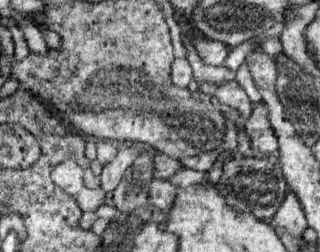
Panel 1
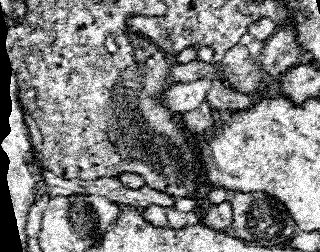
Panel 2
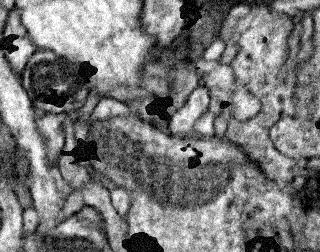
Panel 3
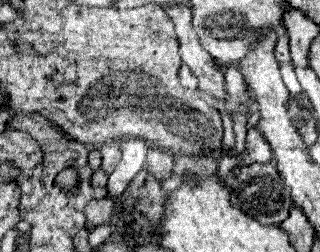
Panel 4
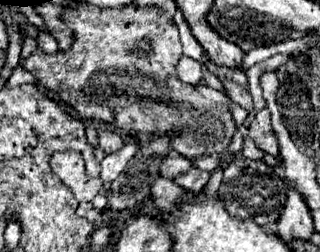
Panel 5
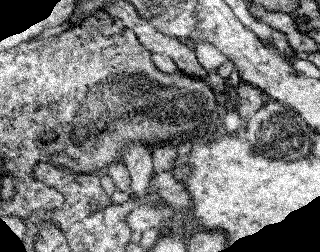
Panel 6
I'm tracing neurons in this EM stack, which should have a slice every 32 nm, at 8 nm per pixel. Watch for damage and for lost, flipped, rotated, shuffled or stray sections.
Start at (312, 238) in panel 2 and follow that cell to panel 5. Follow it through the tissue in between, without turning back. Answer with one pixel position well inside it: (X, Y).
(297, 221)

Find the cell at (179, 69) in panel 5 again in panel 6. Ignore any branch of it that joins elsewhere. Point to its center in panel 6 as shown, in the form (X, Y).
(165, 64)

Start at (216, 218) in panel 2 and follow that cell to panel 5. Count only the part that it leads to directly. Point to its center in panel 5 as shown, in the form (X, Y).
(261, 130)

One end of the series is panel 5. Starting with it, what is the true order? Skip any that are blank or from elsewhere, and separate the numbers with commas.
5, 1, 3, 4, 6, 2

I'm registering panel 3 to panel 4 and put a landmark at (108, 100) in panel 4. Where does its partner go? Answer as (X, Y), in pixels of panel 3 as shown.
(200, 180)

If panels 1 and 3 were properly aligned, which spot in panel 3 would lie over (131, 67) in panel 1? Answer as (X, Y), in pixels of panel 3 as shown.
(174, 205)

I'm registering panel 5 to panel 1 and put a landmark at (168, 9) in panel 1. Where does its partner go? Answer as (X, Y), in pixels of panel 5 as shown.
(178, 9)

